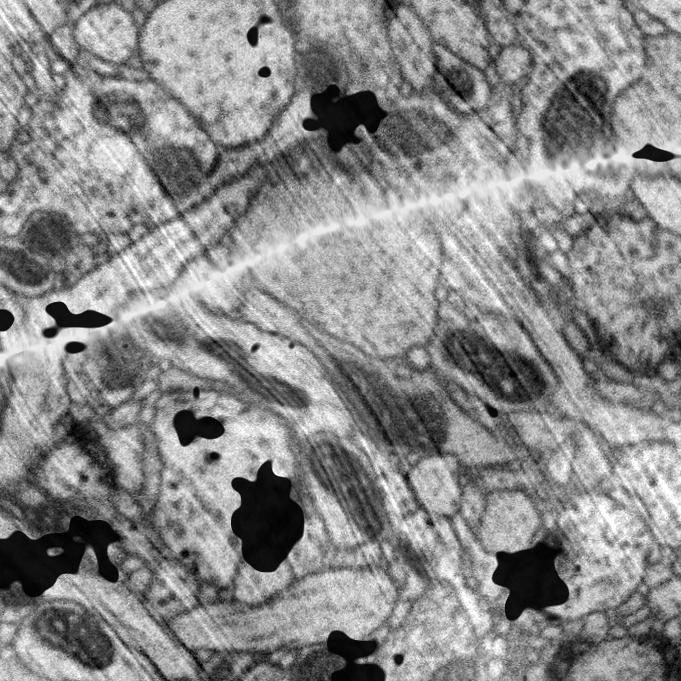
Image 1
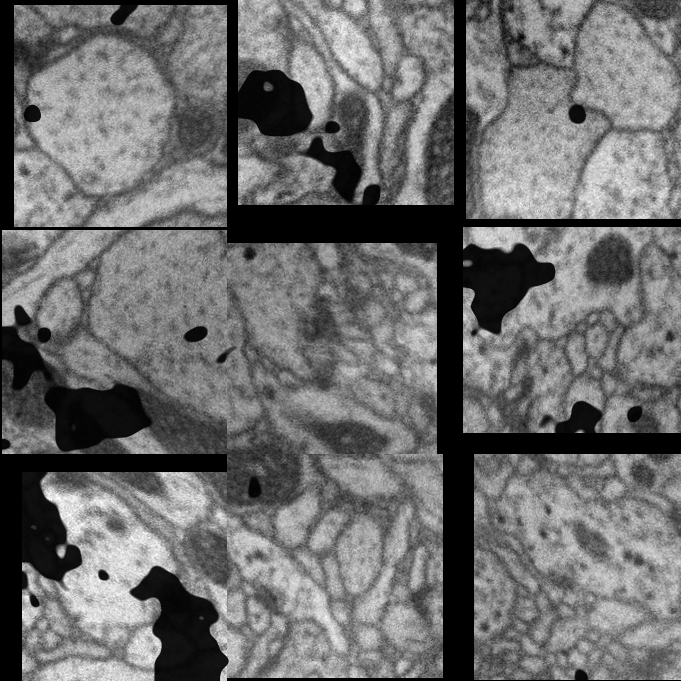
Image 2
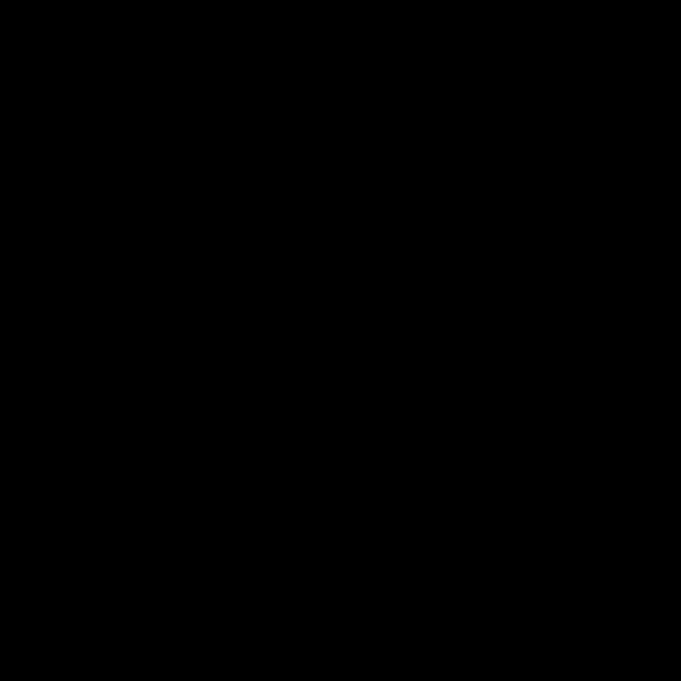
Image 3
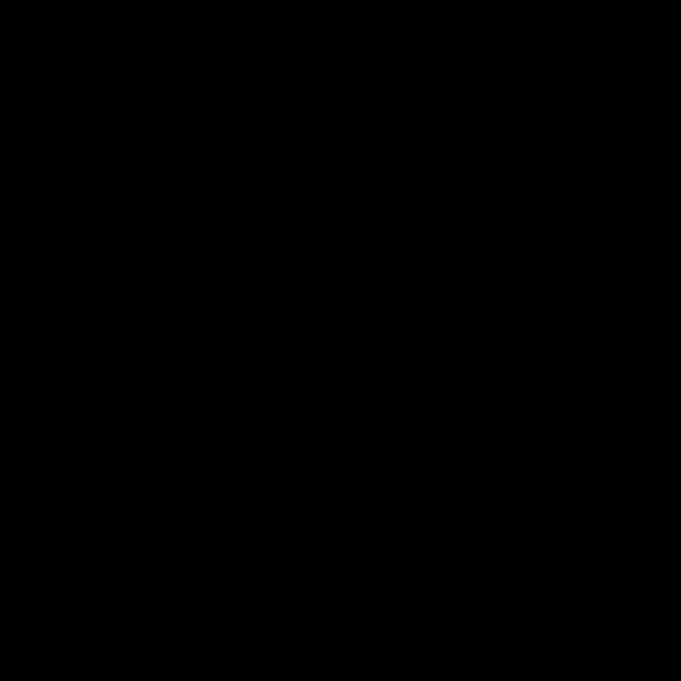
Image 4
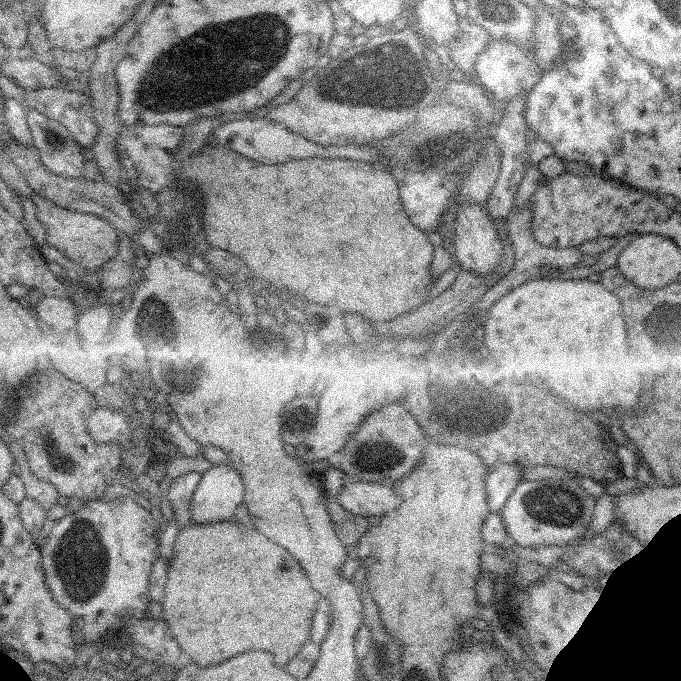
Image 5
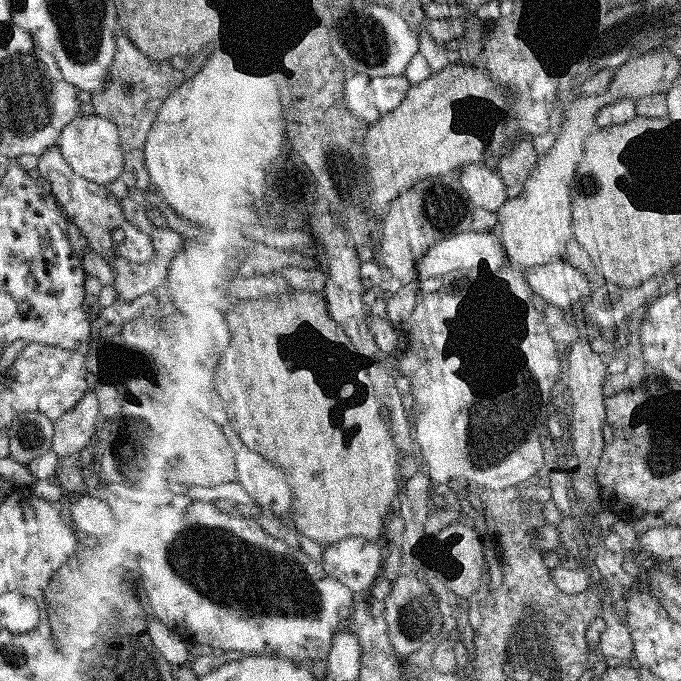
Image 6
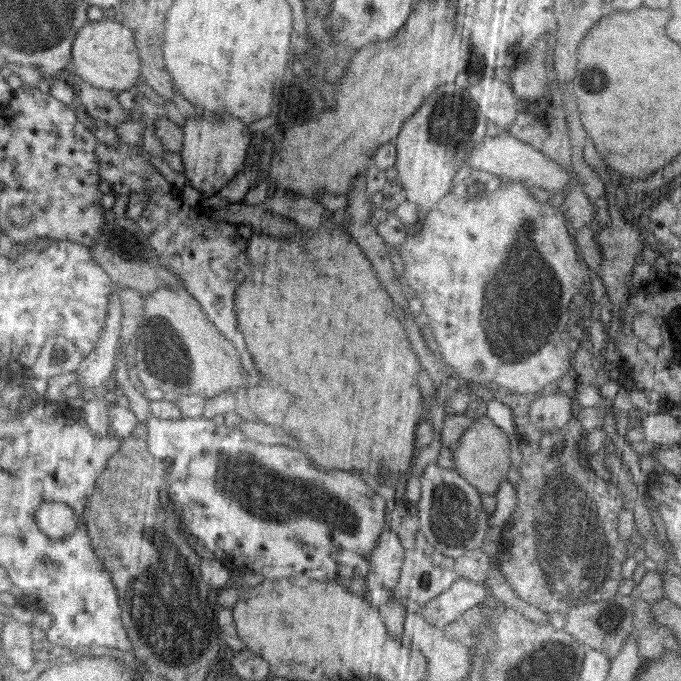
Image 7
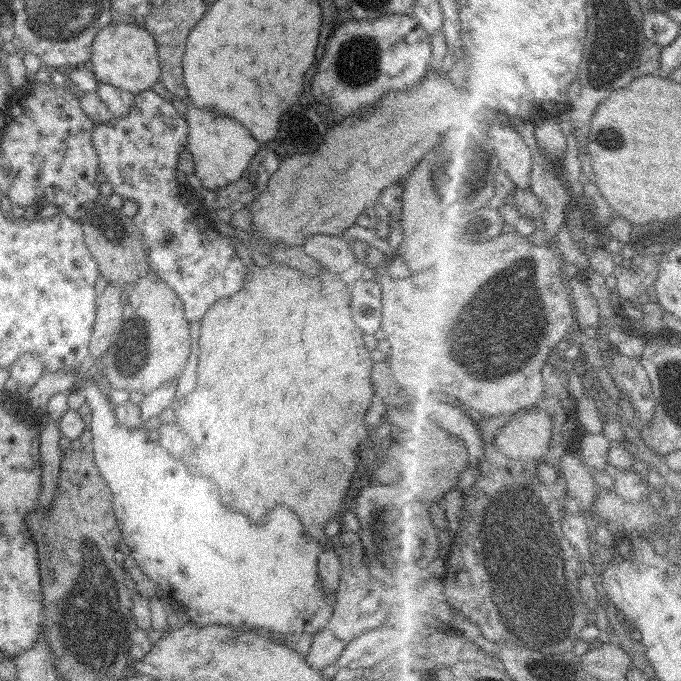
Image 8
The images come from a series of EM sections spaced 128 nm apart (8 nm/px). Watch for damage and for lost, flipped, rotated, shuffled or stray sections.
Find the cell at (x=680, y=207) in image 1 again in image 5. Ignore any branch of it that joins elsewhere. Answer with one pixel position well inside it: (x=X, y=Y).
(x=219, y=491)

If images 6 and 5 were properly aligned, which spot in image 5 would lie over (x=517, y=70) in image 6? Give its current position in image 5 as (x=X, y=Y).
(x=421, y=598)

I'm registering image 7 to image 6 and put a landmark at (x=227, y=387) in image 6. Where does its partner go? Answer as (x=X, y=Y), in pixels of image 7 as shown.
(x=247, y=307)

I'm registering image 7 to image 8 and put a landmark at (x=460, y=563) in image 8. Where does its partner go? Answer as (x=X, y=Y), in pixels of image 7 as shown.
(x=510, y=535)

